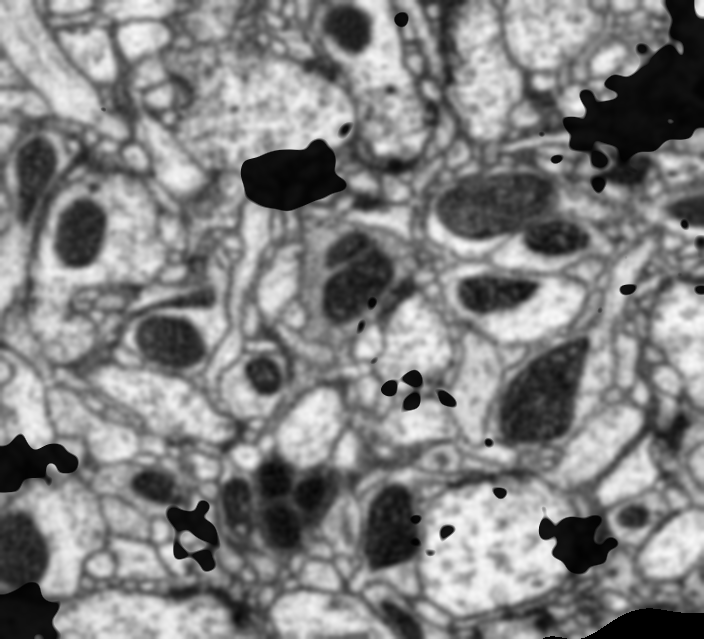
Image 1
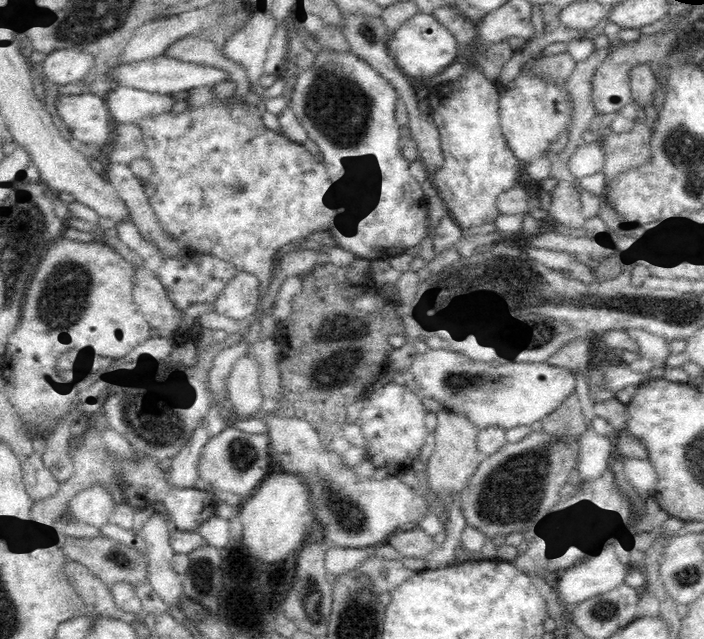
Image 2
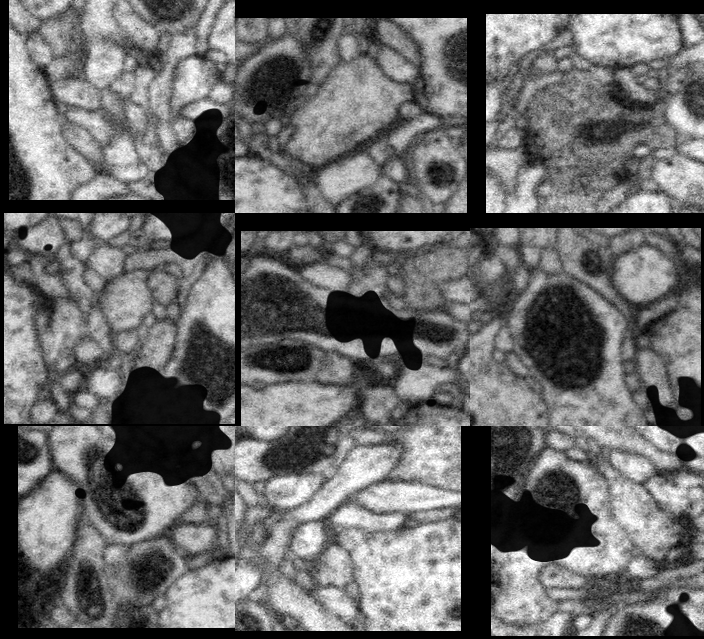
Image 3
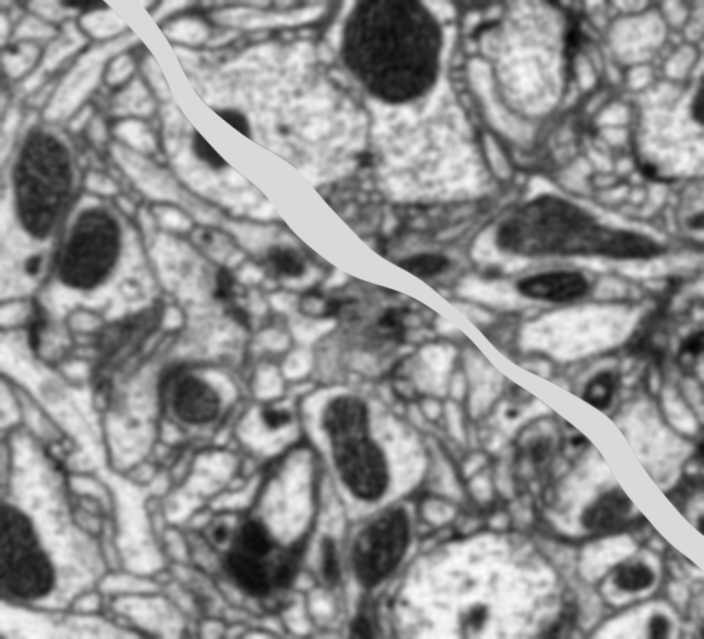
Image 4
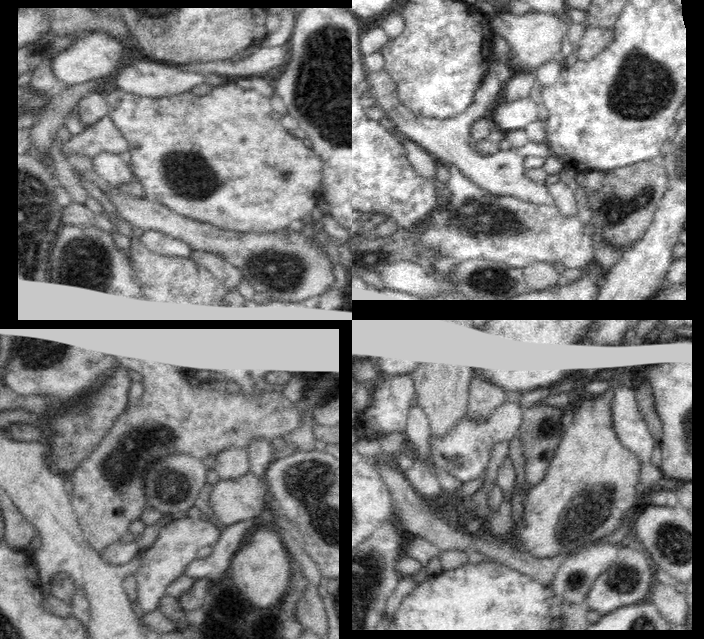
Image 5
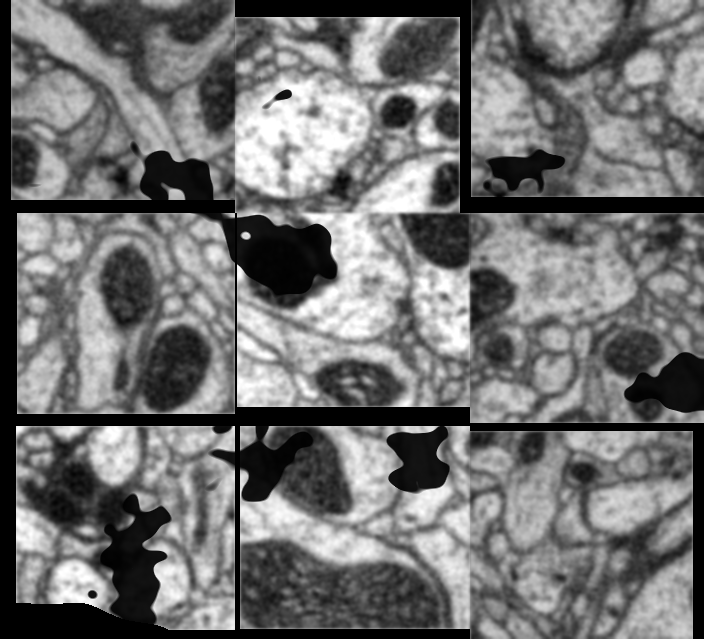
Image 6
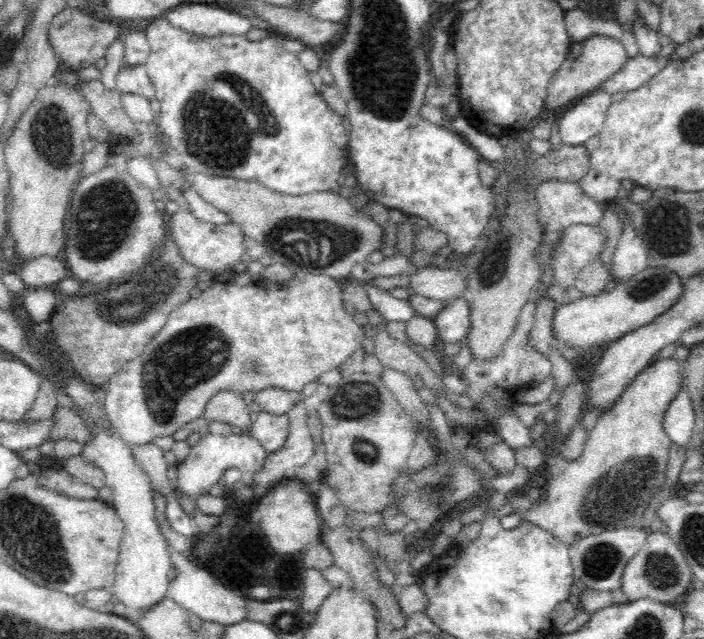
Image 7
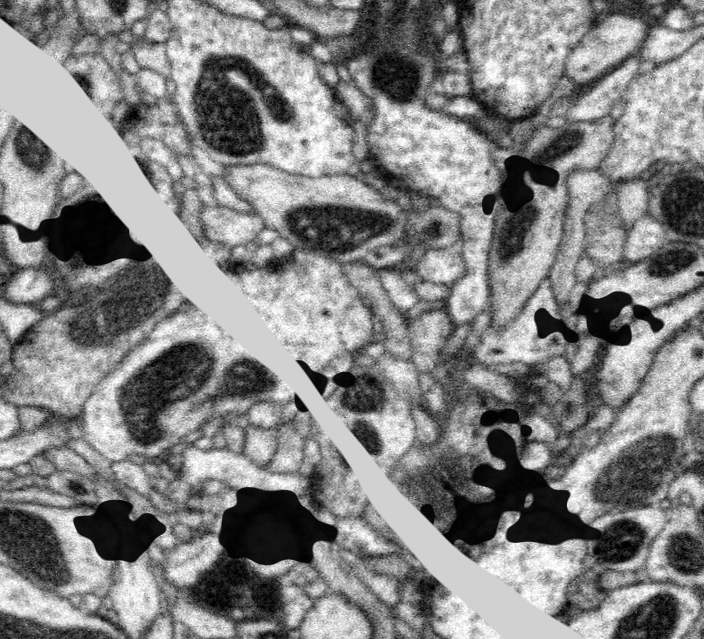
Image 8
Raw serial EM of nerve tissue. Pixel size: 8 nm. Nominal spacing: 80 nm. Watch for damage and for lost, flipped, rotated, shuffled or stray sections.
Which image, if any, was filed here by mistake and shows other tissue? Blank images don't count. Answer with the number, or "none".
none

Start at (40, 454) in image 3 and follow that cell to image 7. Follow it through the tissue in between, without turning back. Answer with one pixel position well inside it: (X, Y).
(272, 431)

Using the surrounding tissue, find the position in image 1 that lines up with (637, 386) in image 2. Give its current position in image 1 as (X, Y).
(659, 287)

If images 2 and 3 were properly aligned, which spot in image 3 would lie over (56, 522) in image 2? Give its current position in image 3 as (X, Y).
(59, 91)

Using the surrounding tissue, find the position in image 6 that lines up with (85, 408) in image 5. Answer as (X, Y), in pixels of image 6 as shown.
(196, 31)

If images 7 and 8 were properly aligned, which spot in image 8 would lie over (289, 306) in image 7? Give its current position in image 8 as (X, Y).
(299, 295)

